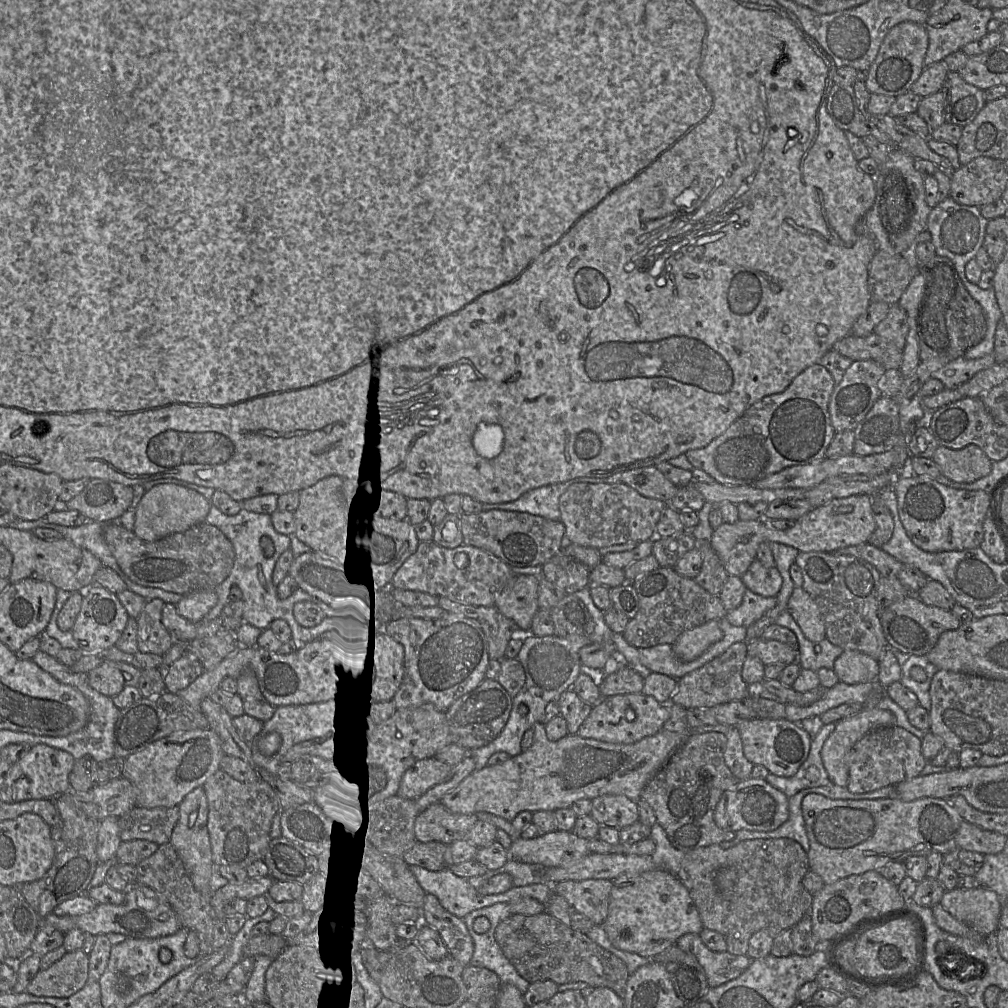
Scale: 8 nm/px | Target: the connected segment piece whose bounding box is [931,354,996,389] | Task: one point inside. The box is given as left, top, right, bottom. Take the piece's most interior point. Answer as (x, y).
(957, 372)

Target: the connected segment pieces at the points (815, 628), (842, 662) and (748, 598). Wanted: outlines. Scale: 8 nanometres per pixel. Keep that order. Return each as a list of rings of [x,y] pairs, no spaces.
[[[795,587],[787,602],[786,610],[801,628],[805,637],[818,643],[826,639],[823,616],[818,605],[802,588]]]
[[[843,650],[832,670],[841,682],[855,685],[873,683],[879,674],[878,661],[856,650]]]
[[[747,589],[741,604],[728,611],[724,619],[732,625],[748,628],[764,617],[775,605],[774,597],[764,597]]]

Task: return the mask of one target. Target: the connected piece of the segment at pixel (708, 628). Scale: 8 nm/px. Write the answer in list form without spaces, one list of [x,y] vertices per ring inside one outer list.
[[[712,620],[700,626],[684,631],[672,645],[674,655],[682,662],[691,662],[714,643],[721,640],[723,632],[719,621]]]

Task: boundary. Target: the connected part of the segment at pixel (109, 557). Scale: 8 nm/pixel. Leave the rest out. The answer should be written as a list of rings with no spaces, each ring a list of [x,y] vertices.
[[[87,521],[77,527],[68,527],[47,522],[47,528],[58,531],[64,539],[91,552],[103,566],[111,568],[116,574],[124,574],[105,542],[105,524],[107,523]]]

